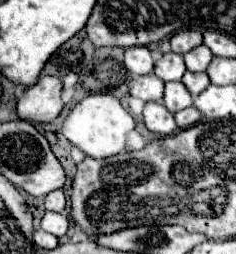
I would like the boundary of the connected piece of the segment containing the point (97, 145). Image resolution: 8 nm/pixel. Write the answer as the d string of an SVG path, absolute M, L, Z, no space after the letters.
M89 94L85 100L81 100L65 118L63 122L63 136L77 146L79 150L83 150L87 156L95 158L95 160L103 160L109 156L115 156L119 152L125 150L125 142L127 142L127 134L135 128L135 122L131 118L131 114L121 106L121 102L111 96L111 94Z

